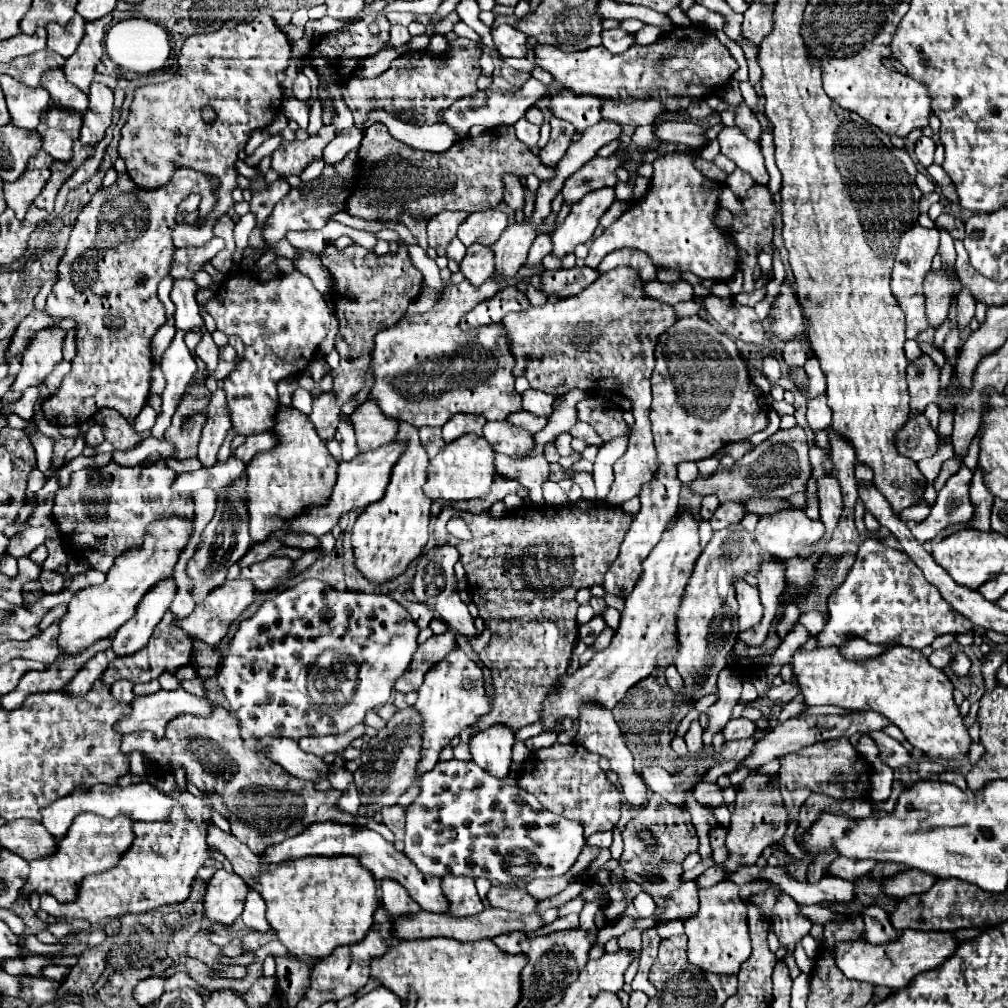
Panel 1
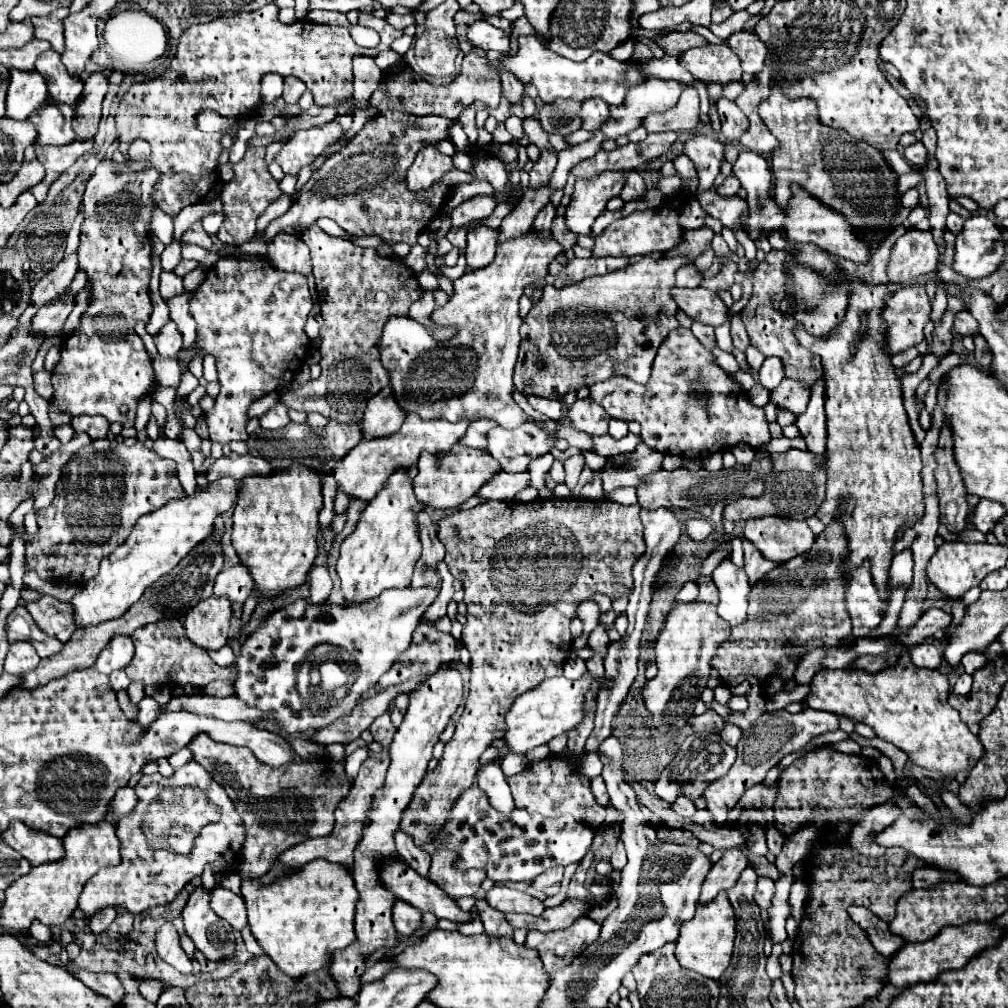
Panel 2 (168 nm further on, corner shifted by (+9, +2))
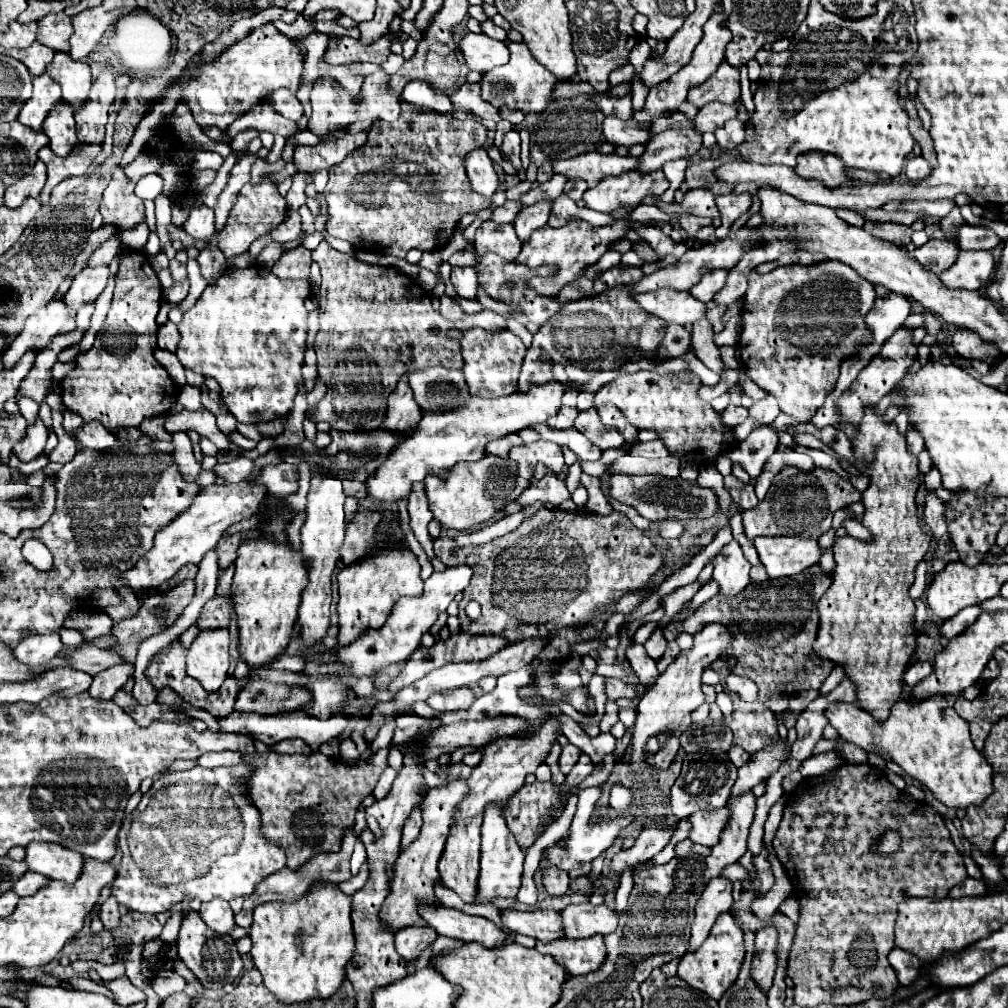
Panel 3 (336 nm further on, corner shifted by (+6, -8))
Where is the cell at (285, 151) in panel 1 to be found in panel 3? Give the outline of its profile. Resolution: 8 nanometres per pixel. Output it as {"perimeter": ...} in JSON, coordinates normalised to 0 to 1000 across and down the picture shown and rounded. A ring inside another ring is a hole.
{"perimeter":[[[355,131],[355,133],[341,133],[339,137],[317,141],[312,145],[296,145],[292,151],[292,163],[296,165],[298,171],[315,171],[315,169],[325,169],[327,165],[339,161],[347,151],[353,147],[361,145],[365,133]]]}

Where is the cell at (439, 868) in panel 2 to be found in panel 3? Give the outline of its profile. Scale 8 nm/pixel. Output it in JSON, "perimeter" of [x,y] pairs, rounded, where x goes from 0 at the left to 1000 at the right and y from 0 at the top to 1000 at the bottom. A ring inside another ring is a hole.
{"perimeter":[[[542,714],[542,718],[526,732],[500,732],[484,738],[478,746],[476,758],[468,764],[464,776],[466,786],[458,792],[456,800],[452,800],[452,806],[448,810],[446,827],[440,839],[440,847],[437,851],[437,873],[442,881],[450,883],[460,895],[468,897],[468,887],[472,887],[472,867],[476,865],[476,819],[480,802],[484,798],[502,802],[508,788],[512,788],[522,770],[530,768],[534,758],[540,756],[548,736],[552,734],[552,726],[556,724],[556,718],[552,714]]]}

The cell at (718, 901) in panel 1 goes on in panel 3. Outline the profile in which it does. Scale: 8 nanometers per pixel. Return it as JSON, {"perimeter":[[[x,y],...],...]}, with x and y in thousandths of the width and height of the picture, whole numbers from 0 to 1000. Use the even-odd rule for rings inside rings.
{"perimeter":[[[714,907],[710,917],[704,923],[704,929],[700,935],[690,942],[690,946],[679,946],[673,958],[673,970],[679,972],[685,980],[690,980],[698,986],[702,986],[708,992],[714,992],[716,986],[730,974],[740,940],[736,933],[736,921],[730,919],[730,913],[724,907]]]}

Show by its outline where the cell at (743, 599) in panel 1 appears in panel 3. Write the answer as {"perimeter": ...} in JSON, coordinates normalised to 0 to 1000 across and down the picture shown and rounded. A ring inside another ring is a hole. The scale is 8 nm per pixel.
{"perimeter":[[[730,536],[720,540],[710,550],[706,560],[708,560],[708,575],[714,579],[716,589],[728,591],[734,585],[738,585],[738,581],[742,581],[744,560],[738,554],[738,550],[734,546],[734,540]]]}

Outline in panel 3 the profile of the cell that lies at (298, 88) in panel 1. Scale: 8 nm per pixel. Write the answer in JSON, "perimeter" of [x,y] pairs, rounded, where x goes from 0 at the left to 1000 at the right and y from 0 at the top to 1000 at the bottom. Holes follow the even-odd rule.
{"perimeter":[[[274,89],[274,93],[270,93],[268,99],[270,99],[270,107],[286,119],[298,119],[302,113],[300,103],[288,89]]]}

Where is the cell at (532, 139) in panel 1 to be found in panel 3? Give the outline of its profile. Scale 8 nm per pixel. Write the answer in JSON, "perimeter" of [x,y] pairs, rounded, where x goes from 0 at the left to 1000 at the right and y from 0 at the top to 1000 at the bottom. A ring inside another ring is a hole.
{"perimeter":[[[506,129],[500,133],[500,141],[496,145],[496,151],[500,155],[504,155],[504,161],[508,163],[510,171],[514,171],[518,167],[518,161],[516,161],[516,133],[512,129]]]}

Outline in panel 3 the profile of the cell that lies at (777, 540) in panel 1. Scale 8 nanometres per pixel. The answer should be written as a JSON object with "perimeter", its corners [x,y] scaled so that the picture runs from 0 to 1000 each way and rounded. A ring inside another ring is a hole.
{"perimeter":[[[788,532],[748,534],[748,542],[764,573],[794,569],[812,560],[815,550],[810,536],[794,536]]]}

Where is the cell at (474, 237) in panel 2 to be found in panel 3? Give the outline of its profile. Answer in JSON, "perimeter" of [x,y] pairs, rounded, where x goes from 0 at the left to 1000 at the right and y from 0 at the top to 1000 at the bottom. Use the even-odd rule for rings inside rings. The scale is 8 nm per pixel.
{"perimeter":[[[490,218],[480,220],[472,228],[472,252],[496,252],[504,260],[512,258],[518,240],[512,236],[510,224],[508,222],[492,222]]]}

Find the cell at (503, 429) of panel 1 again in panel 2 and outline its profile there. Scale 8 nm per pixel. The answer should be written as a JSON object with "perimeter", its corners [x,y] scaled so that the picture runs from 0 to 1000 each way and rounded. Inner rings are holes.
{"perimeter":[[[517,421],[517,423],[513,423],[511,427],[501,427],[501,425],[497,425],[497,423],[491,423],[491,425],[485,427],[485,431],[483,431],[483,448],[485,448],[491,456],[495,456],[495,460],[497,460],[497,464],[499,464],[501,468],[521,468],[523,462],[525,462],[525,458],[527,458],[529,454],[537,452],[537,450],[543,450],[547,442],[549,442],[549,440],[547,440],[545,433],[543,433],[537,425],[533,425],[533,423],[529,423],[529,421]]]}

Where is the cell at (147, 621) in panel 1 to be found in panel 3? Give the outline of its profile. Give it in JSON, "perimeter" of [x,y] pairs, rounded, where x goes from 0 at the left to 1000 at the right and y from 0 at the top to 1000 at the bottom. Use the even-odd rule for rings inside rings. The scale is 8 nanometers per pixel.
{"perimeter":[[[111,661],[93,671],[91,681],[87,683],[91,692],[97,694],[111,694],[113,688],[121,683],[121,679],[131,671],[133,661]]]}

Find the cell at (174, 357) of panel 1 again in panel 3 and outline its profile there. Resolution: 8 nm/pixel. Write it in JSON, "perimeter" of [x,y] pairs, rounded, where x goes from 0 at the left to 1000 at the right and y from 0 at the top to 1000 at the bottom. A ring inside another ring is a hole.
{"perimeter":[[[165,319],[165,321],[161,321],[161,323],[157,325],[157,343],[159,343],[159,345],[165,345],[165,347],[169,347],[169,349],[175,349],[177,337],[179,337],[179,331],[177,331],[175,321]]]}

